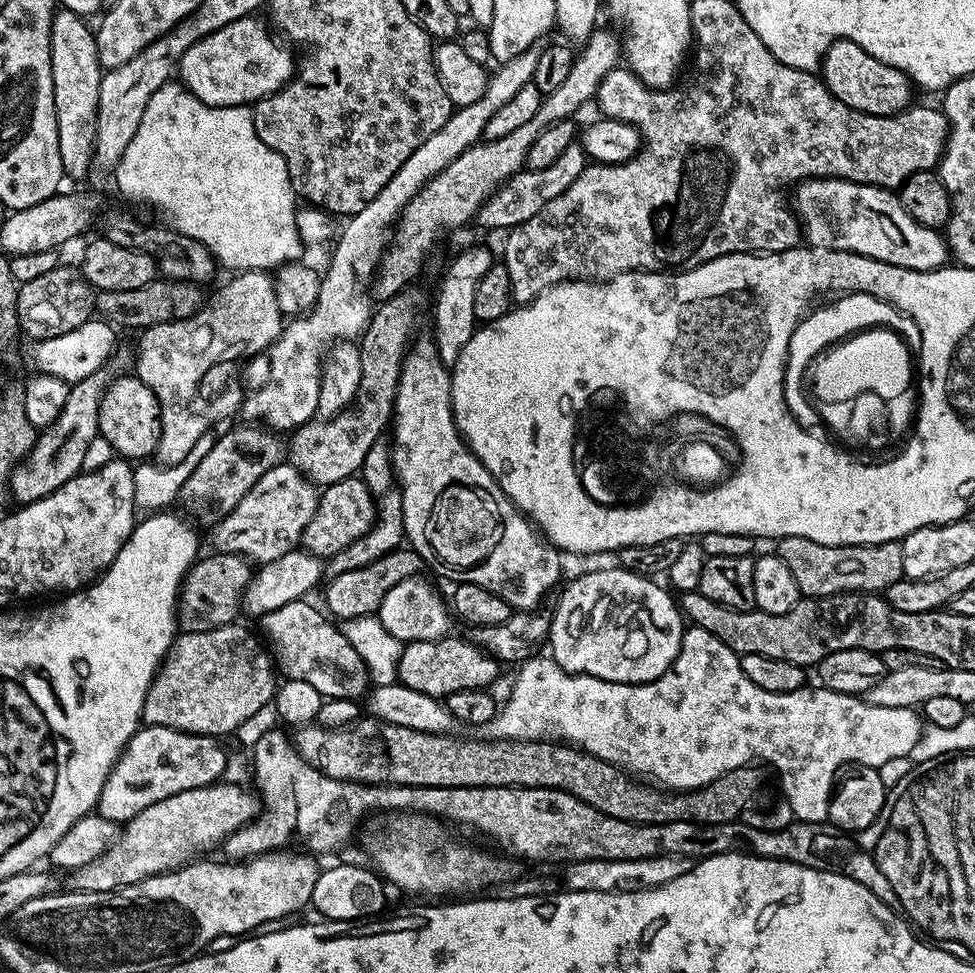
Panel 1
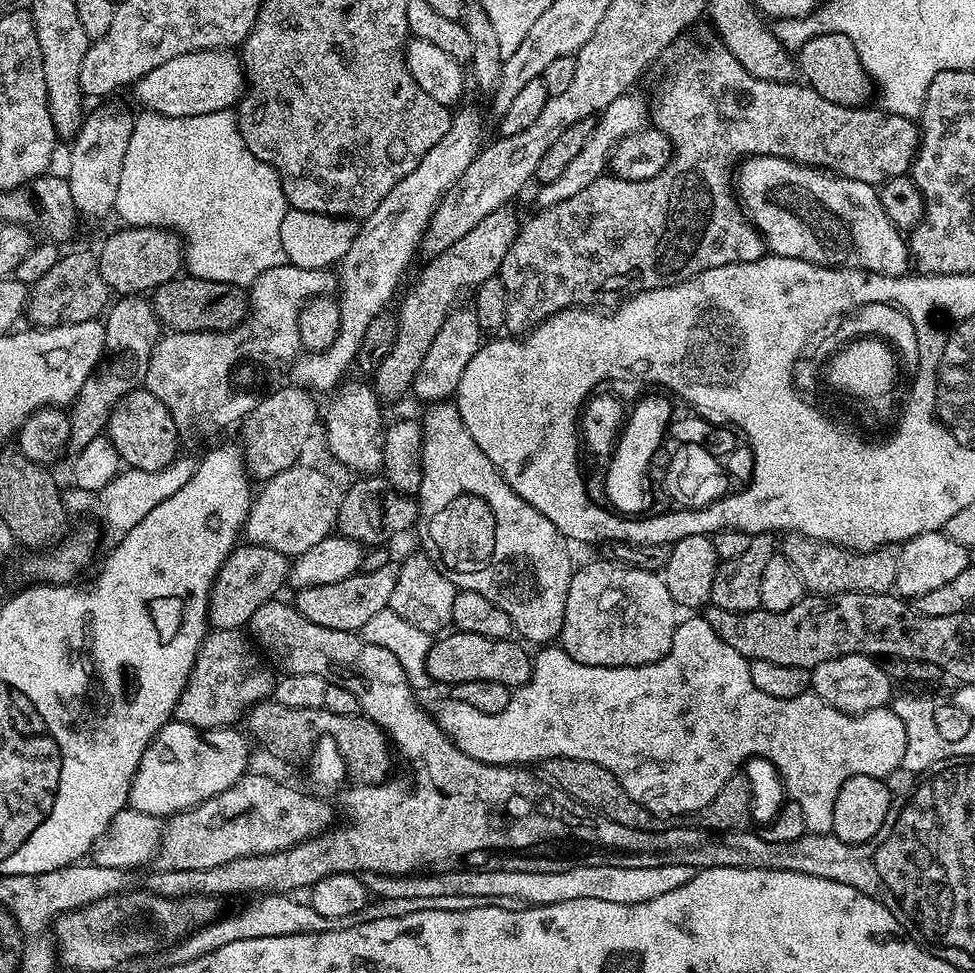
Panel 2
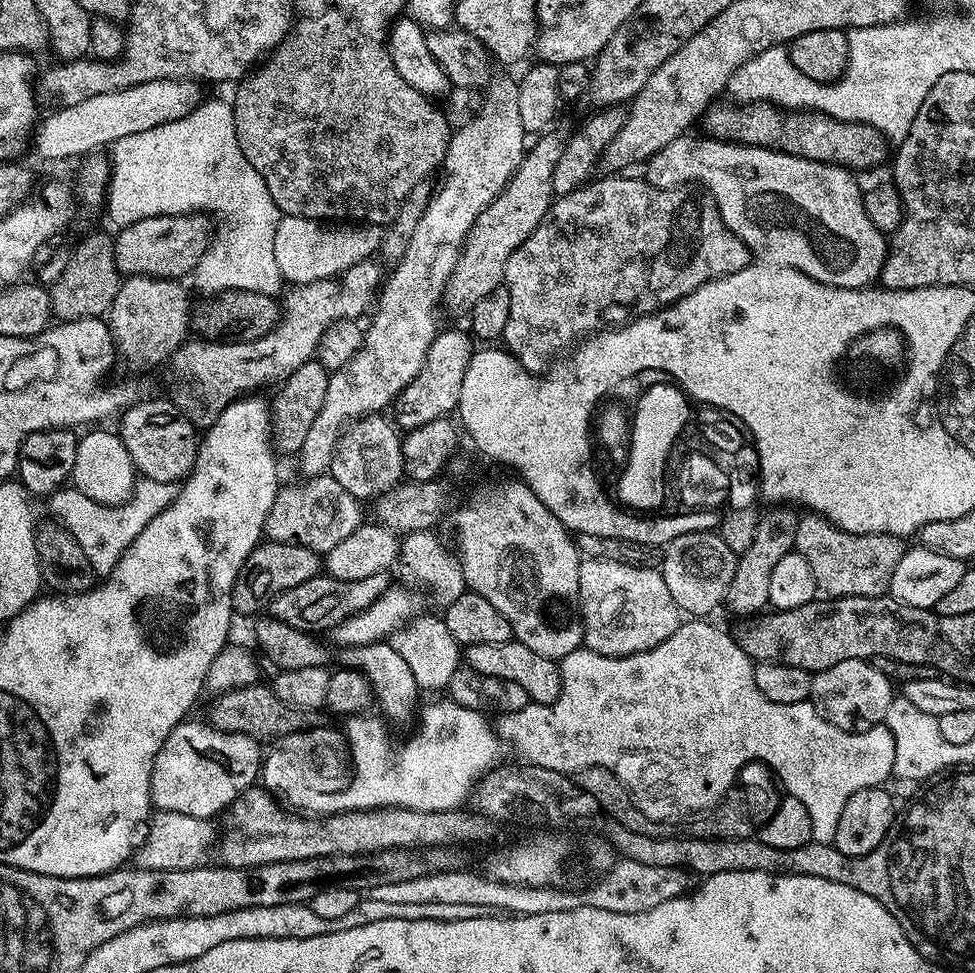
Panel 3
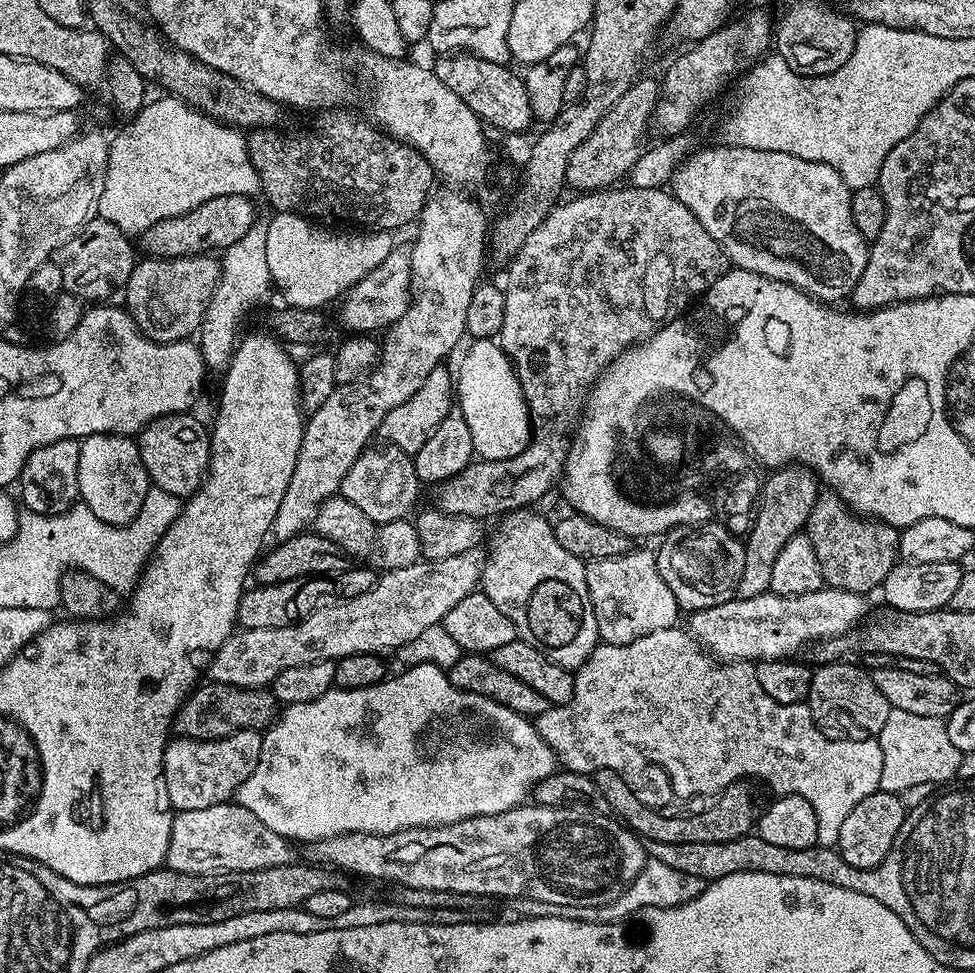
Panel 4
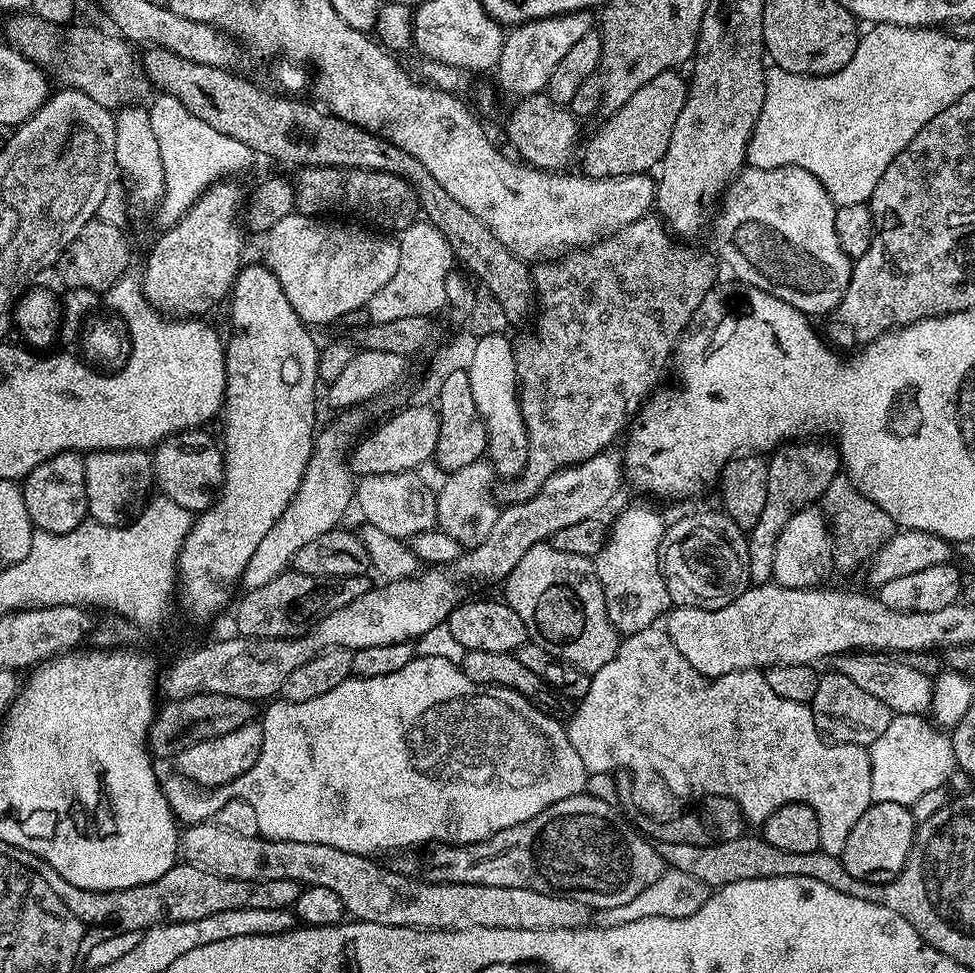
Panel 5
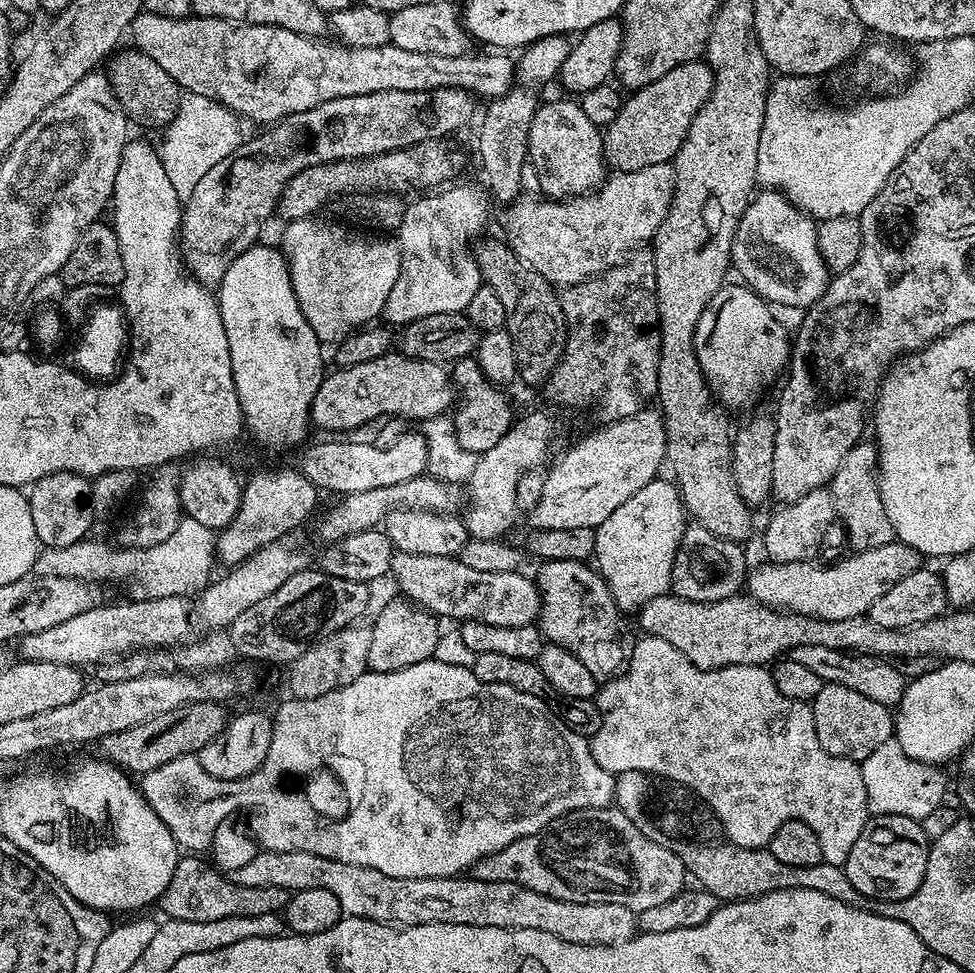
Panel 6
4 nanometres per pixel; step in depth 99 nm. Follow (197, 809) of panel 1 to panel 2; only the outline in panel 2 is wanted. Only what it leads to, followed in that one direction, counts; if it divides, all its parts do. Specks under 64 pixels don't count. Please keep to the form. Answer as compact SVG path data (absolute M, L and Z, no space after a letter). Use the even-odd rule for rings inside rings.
M245 774L241 780L234 782L230 790L222 790L222 794L214 794L206 802L188 808L185 812L177 812L163 825L160 833L160 847L156 850L154 864L161 872L166 870L210 870L214 866L222 866L232 862L234 858L247 856L265 856L292 848L304 840L319 836L321 832L333 827L332 808L316 796L308 792L299 792L288 784L279 784L272 776L252 776Z

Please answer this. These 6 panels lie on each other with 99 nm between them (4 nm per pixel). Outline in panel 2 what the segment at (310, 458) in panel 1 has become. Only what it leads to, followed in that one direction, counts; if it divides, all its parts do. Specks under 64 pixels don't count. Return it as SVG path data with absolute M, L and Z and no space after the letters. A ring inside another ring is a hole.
M505 206L494 210L494 214L486 214L470 234L458 238L454 246L446 246L442 254L431 257L428 266L417 280L416 285L404 296L400 304L400 313L394 316L394 335L392 343L387 345L384 357L380 360L380 369L376 372L374 391L381 401L400 400L409 395L414 378L422 366L422 358L426 358L426 350L430 350L430 342L434 342L442 322L457 307L460 291L463 288L475 290L486 278L497 275L502 266L502 258L506 258L506 250L520 233L521 217L516 217L515 207Z

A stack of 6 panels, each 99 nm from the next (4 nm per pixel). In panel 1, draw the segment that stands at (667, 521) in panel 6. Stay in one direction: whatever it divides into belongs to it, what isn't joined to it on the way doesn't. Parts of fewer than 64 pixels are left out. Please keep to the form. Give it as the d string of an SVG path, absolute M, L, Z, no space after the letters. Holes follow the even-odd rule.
M619 566L611 567L588 572L585 576L570 581L568 585L563 585L564 593L556 604L556 613L551 613L548 625L550 655L558 662L558 666L574 674L623 684L654 682L662 674L666 674L666 670L670 670L670 666L678 658L686 631L685 617L673 593L663 583L628 572Z

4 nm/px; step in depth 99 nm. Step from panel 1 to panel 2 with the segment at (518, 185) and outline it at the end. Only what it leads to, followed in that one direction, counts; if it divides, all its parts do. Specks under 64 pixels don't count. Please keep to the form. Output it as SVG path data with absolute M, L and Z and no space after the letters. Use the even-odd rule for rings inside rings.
M636 95L619 96L614 98L614 102L610 102L610 106L606 106L606 110L600 113L598 119L593 123L592 133L586 146L582 146L582 150L578 150L578 154L570 162L570 166L566 166L566 170L562 170L561 176L554 178L554 182L540 184L537 187L535 205L537 209L549 208L558 202L566 202L566 198L574 198L574 194L586 190L586 186L590 186L599 176L605 175L612 158L612 152L618 146L618 142L622 142L624 136L640 131L649 123L649 101L647 99L644 101L642 97Z

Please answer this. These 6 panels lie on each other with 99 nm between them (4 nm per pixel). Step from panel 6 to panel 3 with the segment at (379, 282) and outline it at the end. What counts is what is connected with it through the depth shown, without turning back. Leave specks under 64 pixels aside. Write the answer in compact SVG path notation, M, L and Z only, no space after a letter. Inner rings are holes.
M281 215L274 230L274 262L278 262L281 277L292 286L331 280L350 270L350 266L375 257L384 233L385 229L379 224L340 222L329 226L319 220Z

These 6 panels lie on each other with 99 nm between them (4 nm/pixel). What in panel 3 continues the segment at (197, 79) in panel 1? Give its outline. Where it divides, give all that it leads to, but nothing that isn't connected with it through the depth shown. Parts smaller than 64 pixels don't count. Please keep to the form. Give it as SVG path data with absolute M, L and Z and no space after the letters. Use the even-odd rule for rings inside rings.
M177 78L174 80L155 80L154 82L142 82L138 86L130 86L129 88L123 88L122 90L114 90L110 94L97 94L94 98L86 98L86 102L78 102L78 106L66 106L65 108L57 107L56 112L52 112L48 117L39 121L38 127L34 132L34 146L36 142L36 152L44 160L64 160L67 156L76 156L75 158L83 158L95 150L104 150L109 146L117 144L122 138L126 138L130 134L138 134L142 130L148 130L158 124L165 124L170 120L177 120L178 118L185 116L187 112L193 112L196 109L197 104L201 103L202 95L200 96L201 85L192 78Z

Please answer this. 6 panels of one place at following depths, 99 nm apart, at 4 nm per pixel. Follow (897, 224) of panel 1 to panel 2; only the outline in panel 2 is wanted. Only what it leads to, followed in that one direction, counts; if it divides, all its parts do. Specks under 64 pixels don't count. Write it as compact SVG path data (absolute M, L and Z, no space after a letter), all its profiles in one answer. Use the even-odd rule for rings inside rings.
M750 156L739 165L734 176L734 191L745 216L764 238L767 251L774 256L802 258L824 268L857 268L883 276L902 276L910 268L910 244L905 233L886 218L880 193L866 182L837 176L824 168L795 164L777 156Z

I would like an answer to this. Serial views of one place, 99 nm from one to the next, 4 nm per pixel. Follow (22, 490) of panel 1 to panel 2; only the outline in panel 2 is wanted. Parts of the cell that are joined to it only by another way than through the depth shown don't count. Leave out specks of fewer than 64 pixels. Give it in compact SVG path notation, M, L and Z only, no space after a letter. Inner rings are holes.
M143 295L120 296L117 301L117 304L115 301L107 309L108 321L102 324L106 358L101 359L96 371L90 374L90 378L86 378L70 412L72 425L68 443L71 451L76 454L107 429L112 407L126 398L126 394L137 391L143 385L146 370L150 370L154 346L162 335L162 325L156 317L156 311L152 309L151 299Z

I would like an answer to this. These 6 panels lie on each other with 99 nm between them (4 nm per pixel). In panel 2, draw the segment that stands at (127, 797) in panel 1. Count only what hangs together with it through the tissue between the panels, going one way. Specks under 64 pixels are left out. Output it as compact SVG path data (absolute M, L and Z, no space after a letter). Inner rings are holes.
M173 719L157 732L154 739L148 744L148 749L142 754L142 762L138 762L138 770L132 779L128 791L127 807L138 810L142 814L171 818L177 812L185 812L188 808L198 806L214 794L222 794L222 790L230 790L234 782L238 782L249 771L248 744L243 731L235 732L235 727L227 728L195 728Z

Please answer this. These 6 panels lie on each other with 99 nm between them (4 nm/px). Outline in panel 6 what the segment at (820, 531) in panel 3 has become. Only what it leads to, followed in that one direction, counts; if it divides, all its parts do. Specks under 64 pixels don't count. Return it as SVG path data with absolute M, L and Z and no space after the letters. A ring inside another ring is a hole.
M858 443L850 450L850 454L846 454L846 458L842 458L842 466L838 466L838 474L834 474L830 485L839 523L844 523L844 532L857 552L874 546L886 546L894 538L886 506L882 506L877 464L875 443Z

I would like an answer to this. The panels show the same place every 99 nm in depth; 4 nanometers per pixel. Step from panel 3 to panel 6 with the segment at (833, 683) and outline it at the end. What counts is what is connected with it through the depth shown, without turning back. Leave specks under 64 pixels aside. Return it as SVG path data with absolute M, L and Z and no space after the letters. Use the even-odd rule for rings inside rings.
M825 683L810 703L818 742L822 742L822 750L830 754L859 762L874 754L882 742L893 739L894 716L889 705L874 702L874 698L866 698L866 694L858 694L858 690Z

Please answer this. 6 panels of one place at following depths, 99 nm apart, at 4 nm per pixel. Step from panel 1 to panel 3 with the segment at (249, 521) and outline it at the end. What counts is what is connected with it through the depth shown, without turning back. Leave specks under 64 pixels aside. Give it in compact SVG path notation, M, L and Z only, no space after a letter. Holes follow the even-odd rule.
M331 474L309 476L301 481L301 484L292 484L289 488L288 485L281 487L274 498L274 506L270 506L270 514L264 523L267 539L306 546L327 554L362 525L361 501L350 494L350 490L342 487Z

